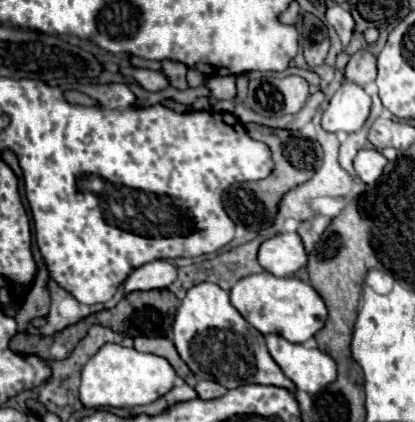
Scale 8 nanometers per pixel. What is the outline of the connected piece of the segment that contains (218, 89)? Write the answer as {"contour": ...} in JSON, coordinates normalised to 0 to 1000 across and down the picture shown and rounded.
{"contour":[[[506,180],[496,190],[496,209],[511,232],[520,237],[559,237],[569,223],[569,199],[564,180]]]}

